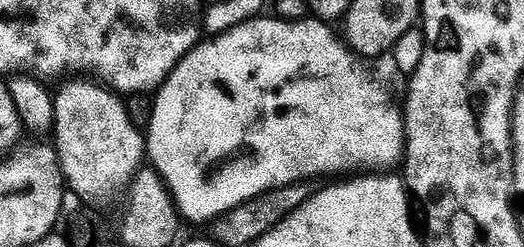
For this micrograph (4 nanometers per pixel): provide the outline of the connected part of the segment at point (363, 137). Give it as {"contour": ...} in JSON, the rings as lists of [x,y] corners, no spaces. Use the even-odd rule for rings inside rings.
{"contour":[[[256,17],[250,22],[242,22],[227,34],[218,35],[214,40],[200,41],[175,66],[175,71],[167,77],[154,95],[155,107],[151,110],[151,134],[147,138],[149,158],[154,169],[169,179],[170,185],[178,189],[179,210],[184,219],[191,222],[207,222],[227,214],[241,203],[248,202],[266,190],[289,186],[304,180],[314,179],[314,174],[339,174],[342,170],[355,170],[358,166],[391,166],[405,154],[405,114],[391,103],[391,94],[371,74],[363,71],[360,55],[342,37],[330,30],[323,20],[286,21],[278,17]],[[175,154],[187,158],[187,170],[175,170]]]}

